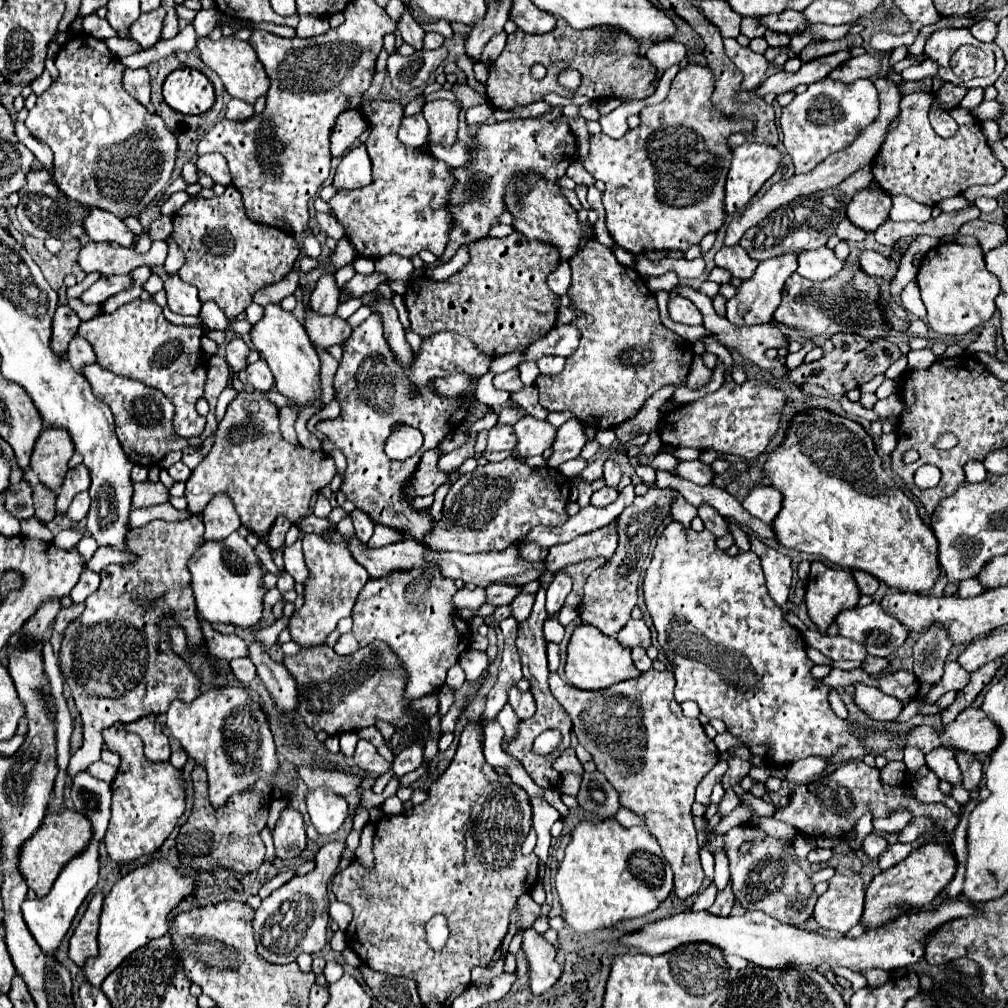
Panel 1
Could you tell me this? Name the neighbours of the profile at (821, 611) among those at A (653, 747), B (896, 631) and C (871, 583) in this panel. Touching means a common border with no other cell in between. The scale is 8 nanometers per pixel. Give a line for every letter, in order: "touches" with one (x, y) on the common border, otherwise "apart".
A: apart
B: touches (842, 611)
C: touches (856, 582)

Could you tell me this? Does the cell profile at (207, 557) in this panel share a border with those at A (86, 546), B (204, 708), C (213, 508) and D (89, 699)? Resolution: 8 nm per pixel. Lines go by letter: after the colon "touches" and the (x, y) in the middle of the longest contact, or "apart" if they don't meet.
A: apart
B: apart
C: touches (222, 539)
D: touches (190, 581)

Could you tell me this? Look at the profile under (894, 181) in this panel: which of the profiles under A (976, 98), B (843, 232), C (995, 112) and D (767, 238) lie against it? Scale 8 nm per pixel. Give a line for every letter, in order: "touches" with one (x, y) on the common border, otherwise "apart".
A: touches (964, 108)
B: apart
C: touches (975, 116)
D: touches (872, 172)

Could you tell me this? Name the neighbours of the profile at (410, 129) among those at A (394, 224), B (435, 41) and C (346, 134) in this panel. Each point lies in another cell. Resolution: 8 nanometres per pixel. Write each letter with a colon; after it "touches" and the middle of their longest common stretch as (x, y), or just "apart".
A: touches (401, 141)
B: apart
C: apart

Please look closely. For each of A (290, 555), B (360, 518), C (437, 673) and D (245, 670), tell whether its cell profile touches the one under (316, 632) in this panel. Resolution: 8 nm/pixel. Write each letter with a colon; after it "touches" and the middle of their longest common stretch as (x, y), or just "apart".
A: touches (304, 562)
B: touches (353, 524)
C: touches (358, 595)
D: apart

